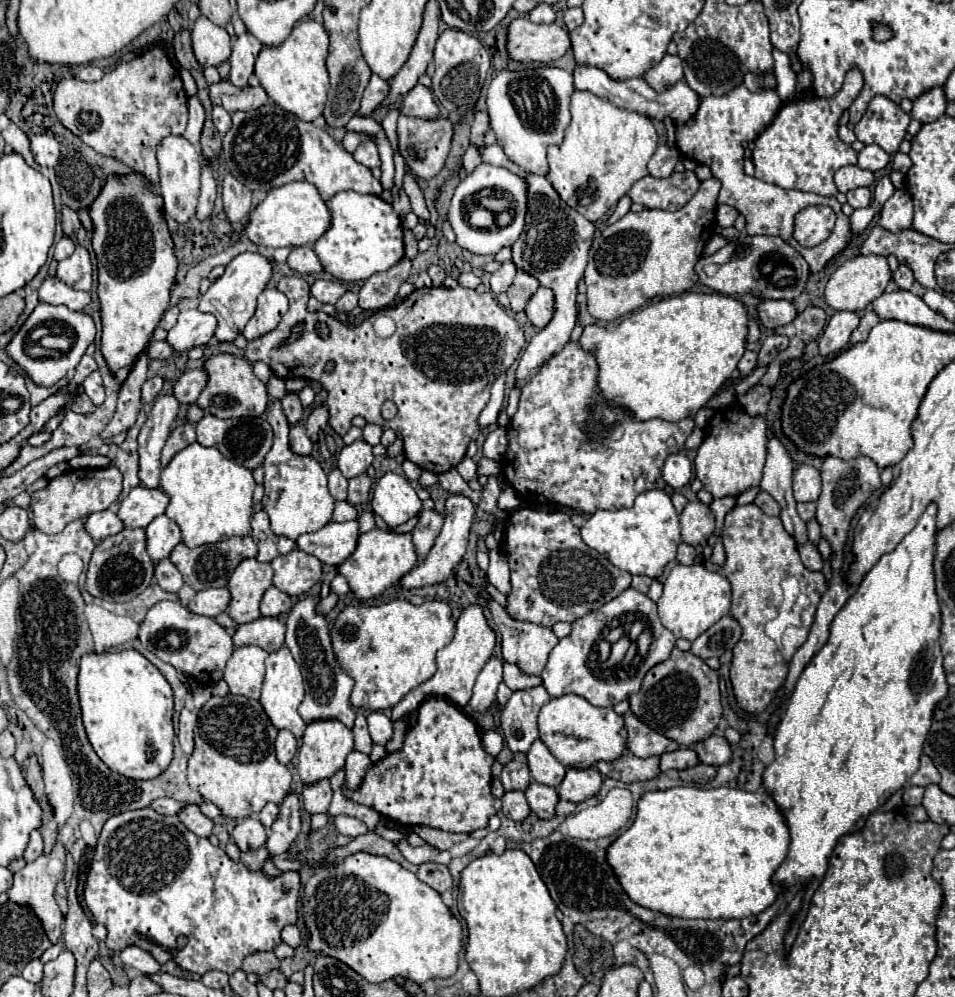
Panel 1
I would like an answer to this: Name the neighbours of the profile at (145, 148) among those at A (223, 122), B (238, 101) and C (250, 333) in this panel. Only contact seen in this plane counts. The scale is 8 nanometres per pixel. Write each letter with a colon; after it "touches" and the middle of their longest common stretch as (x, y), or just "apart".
A: apart
B: apart
C: apart

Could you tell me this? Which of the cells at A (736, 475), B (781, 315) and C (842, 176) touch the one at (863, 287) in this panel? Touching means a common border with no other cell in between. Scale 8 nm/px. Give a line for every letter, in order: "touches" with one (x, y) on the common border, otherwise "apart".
A: apart
B: apart
C: apart

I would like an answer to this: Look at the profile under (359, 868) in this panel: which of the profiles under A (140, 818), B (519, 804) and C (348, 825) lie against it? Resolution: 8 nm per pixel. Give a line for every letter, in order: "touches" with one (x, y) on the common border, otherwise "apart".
A: touches (300, 897)
B: apart
C: apart

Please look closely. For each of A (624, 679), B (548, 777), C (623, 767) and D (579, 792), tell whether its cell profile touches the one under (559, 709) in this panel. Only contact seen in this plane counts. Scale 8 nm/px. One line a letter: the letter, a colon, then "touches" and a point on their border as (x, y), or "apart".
A: touches (583, 698)
B: touches (552, 753)
C: touches (611, 760)
D: touches (581, 768)

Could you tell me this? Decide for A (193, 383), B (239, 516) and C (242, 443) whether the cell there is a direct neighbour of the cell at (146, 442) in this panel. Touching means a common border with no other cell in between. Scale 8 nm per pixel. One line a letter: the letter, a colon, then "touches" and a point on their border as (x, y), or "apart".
A: touches (175, 398)
B: touches (159, 477)
C: apart

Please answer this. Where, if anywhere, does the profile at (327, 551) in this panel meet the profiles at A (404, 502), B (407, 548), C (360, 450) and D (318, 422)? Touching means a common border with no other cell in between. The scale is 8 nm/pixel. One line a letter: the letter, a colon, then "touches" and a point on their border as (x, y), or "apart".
A: apart
B: touches (353, 552)
C: apart
D: apart

